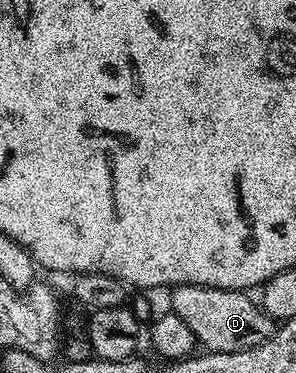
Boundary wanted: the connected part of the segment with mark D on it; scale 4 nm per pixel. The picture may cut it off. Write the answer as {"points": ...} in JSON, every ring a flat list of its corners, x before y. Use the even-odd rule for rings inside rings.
{"points":[[178,286,171,291,171,313,181,318,194,332,197,343,205,351,242,352,254,348,271,336,274,329,273,318,255,301,248,299,247,293,239,290,219,290,209,286]]}

